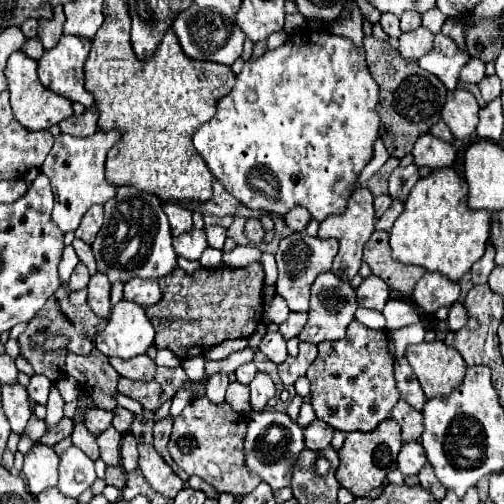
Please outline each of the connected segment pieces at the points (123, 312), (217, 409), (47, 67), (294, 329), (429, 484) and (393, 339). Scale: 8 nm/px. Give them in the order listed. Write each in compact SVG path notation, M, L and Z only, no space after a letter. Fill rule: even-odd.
M120 300L108 320L108 326L96 336L96 348L106 356L134 358L146 354L154 342L154 326L144 308Z
M194 398L174 420L168 452L172 460L188 476L200 476L218 492L246 496L256 488L256 484L260 484L260 478L250 474L244 466L244 452L242 452L244 432L246 432L246 422L226 402L212 404L208 398Z
M62 36L60 44L52 50L46 50L44 56L38 60L38 78L40 78L40 82L48 90L52 90L52 92L56 92L56 94L60 94L60 96L64 96L72 102L80 102L86 108L94 106L94 96L84 88L84 62L90 54L90 48L92 48L92 42L88 38Z
M290 312L288 320L280 324L280 334L282 334L286 340L290 340L290 338L298 336L298 334L300 334L300 330L304 328L306 320L308 320L308 316L306 316L306 314L296 314L296 312Z
M424 464L424 468L420 470L418 478L420 478L420 486L422 486L424 490L432 492L436 500L442 500L442 498L446 496L446 488L438 482L438 478L436 478L436 474L434 474L434 470L432 470L430 464Z
M420 322L418 324L412 324L412 326L404 326L404 328L396 330L396 332L392 332L390 334L390 352L396 358L400 358L410 344L422 342L424 340L424 334L426 334L426 328Z

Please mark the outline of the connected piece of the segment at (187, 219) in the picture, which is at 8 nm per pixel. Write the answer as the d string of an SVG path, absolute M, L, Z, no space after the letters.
M164 204L164 212L170 220L170 228L172 228L172 236L180 236L184 232L188 232L188 228L192 228L192 212L186 210L180 204Z

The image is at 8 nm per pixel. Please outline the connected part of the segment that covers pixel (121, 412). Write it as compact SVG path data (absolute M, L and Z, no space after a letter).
M118 406L118 408L114 410L114 424L112 424L112 426L114 426L120 434L126 434L126 432L130 430L132 420L134 420L134 414L132 414L130 410Z

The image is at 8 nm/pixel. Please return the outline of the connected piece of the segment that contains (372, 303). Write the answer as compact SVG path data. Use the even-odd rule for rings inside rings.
M368 276L356 290L356 298L358 298L358 304L364 308L382 310L390 298L390 288L382 278Z

